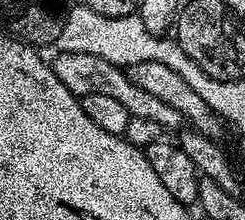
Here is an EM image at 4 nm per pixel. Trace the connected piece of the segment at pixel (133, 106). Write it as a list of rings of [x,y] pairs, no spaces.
[[[58,52],[52,58],[52,68],[56,76],[60,76],[60,86],[66,89],[67,94],[74,95],[75,99],[81,100],[92,92],[115,98],[124,108],[128,108],[131,118],[140,120],[152,120],[160,124],[163,131],[178,132],[183,129],[184,119],[172,104],[163,104],[156,96],[151,96],[144,88],[136,88],[132,84],[129,73],[123,67],[116,64],[108,64],[108,60],[102,60],[100,56],[88,56],[88,52]]]

